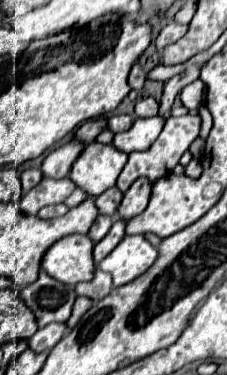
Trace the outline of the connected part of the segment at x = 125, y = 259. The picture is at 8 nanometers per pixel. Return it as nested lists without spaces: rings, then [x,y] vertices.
[[[125,236],[113,252],[99,262],[103,272],[113,276],[113,286],[123,286],[141,276],[157,258],[157,250],[145,236]]]

